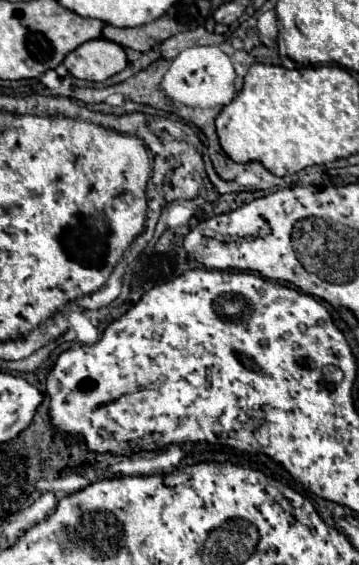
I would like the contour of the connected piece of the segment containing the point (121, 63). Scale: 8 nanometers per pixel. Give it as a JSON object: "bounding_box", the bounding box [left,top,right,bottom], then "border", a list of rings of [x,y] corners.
{"bounding_box":[63,38,127,82],"border":[[[97,38],[69,52],[63,60],[63,66],[75,78],[103,82],[109,76],[121,72],[127,64],[125,64],[125,50],[119,44]]]}

